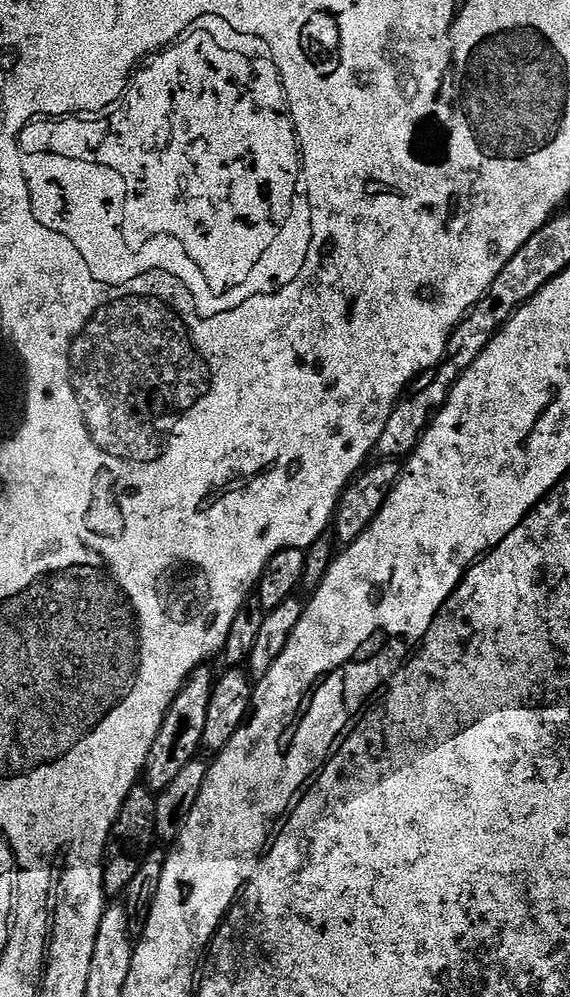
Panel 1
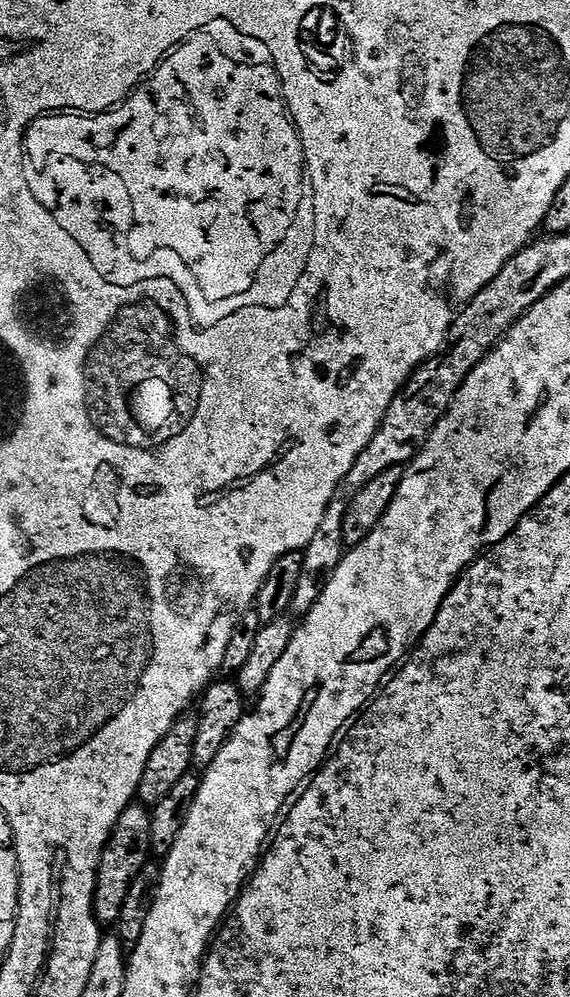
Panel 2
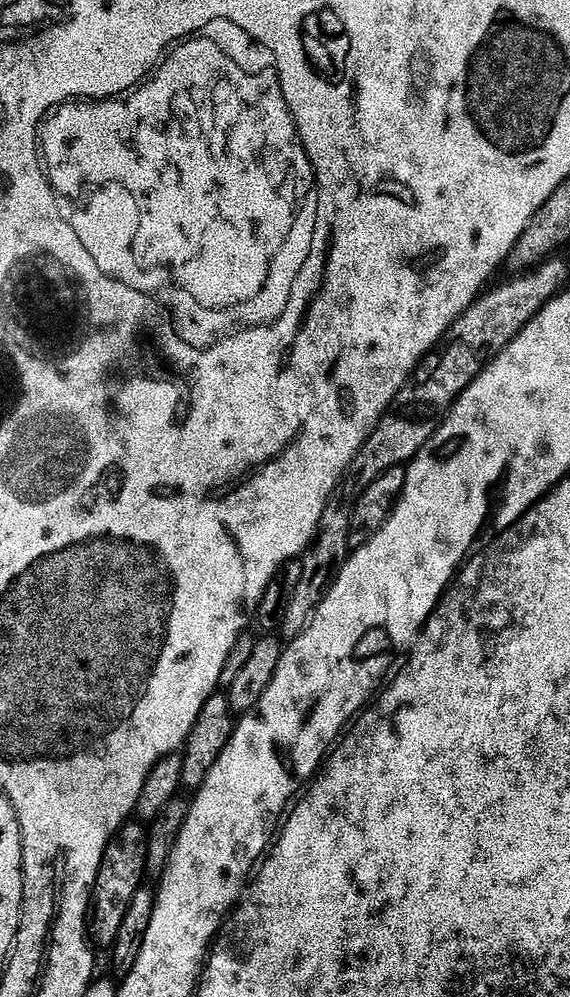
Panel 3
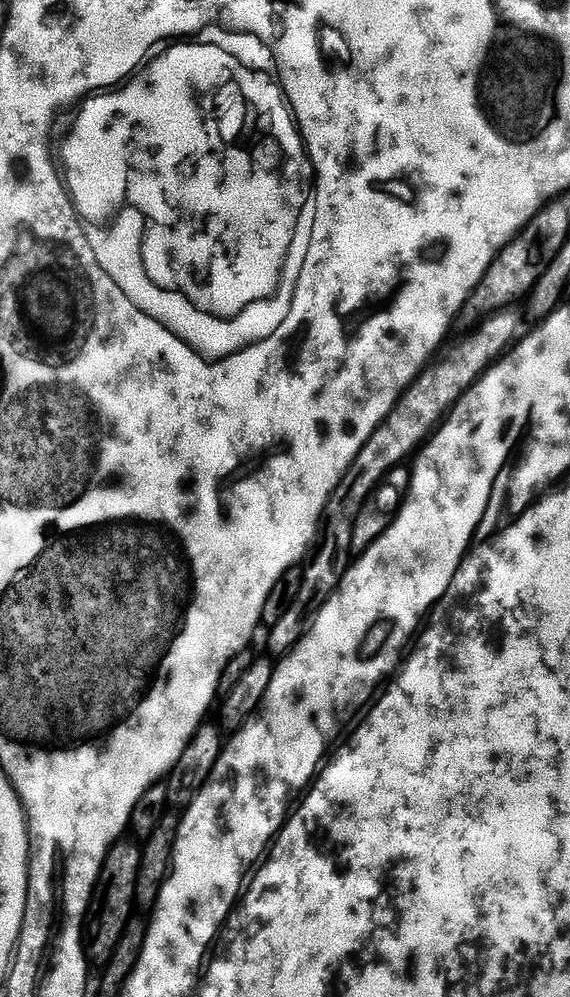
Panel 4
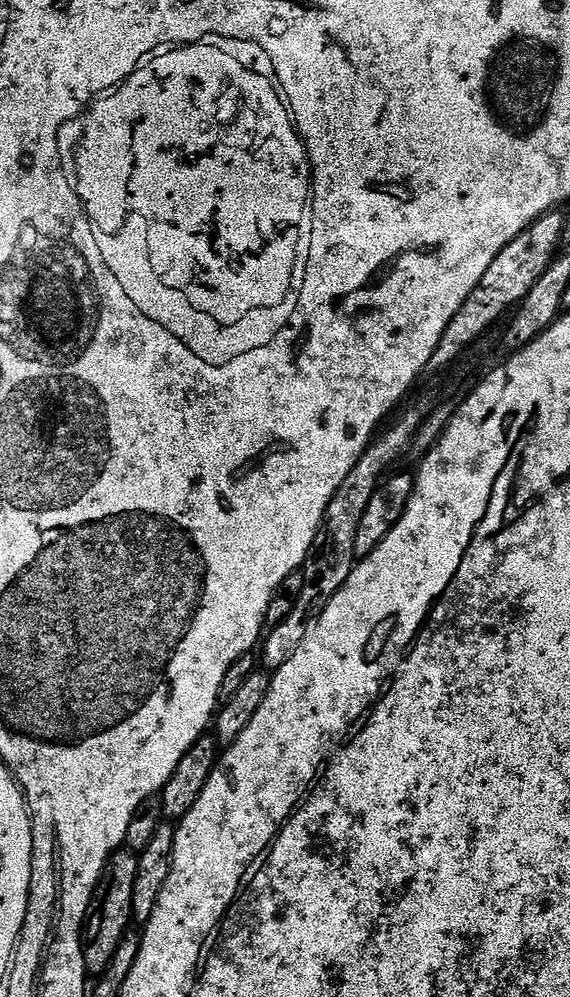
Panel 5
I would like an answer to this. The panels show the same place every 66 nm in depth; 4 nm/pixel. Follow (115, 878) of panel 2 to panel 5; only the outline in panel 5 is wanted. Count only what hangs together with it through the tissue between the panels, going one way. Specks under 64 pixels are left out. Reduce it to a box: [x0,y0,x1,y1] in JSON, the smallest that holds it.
[82,850,139,978]

